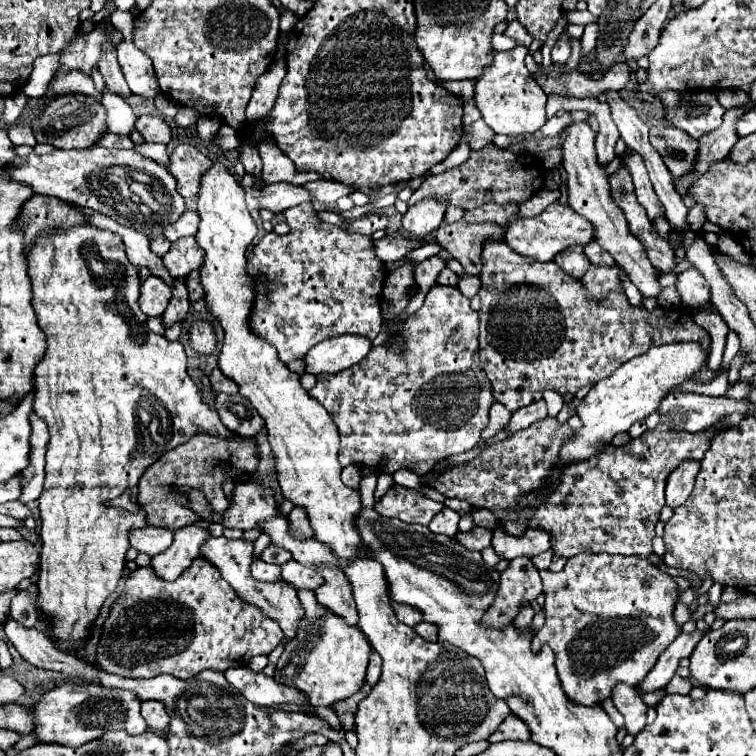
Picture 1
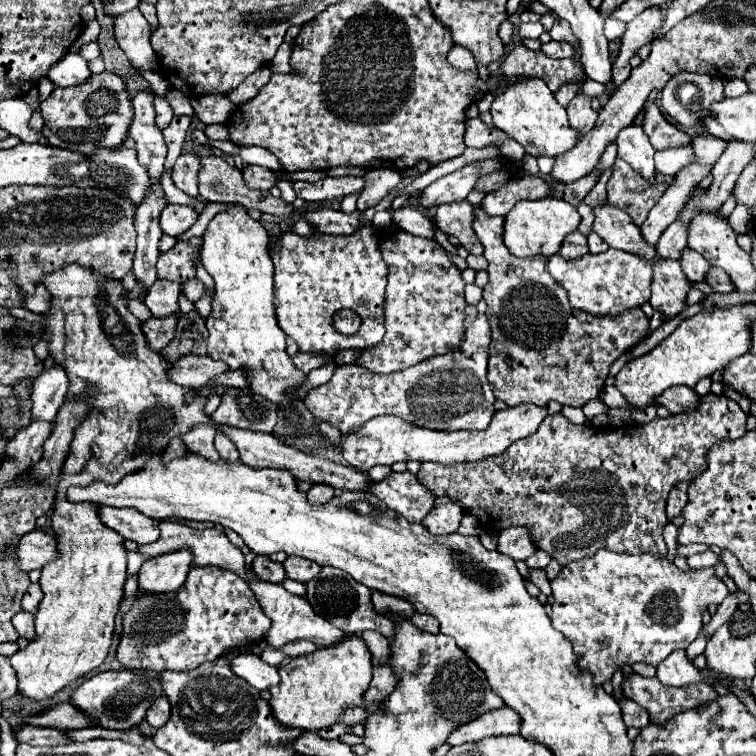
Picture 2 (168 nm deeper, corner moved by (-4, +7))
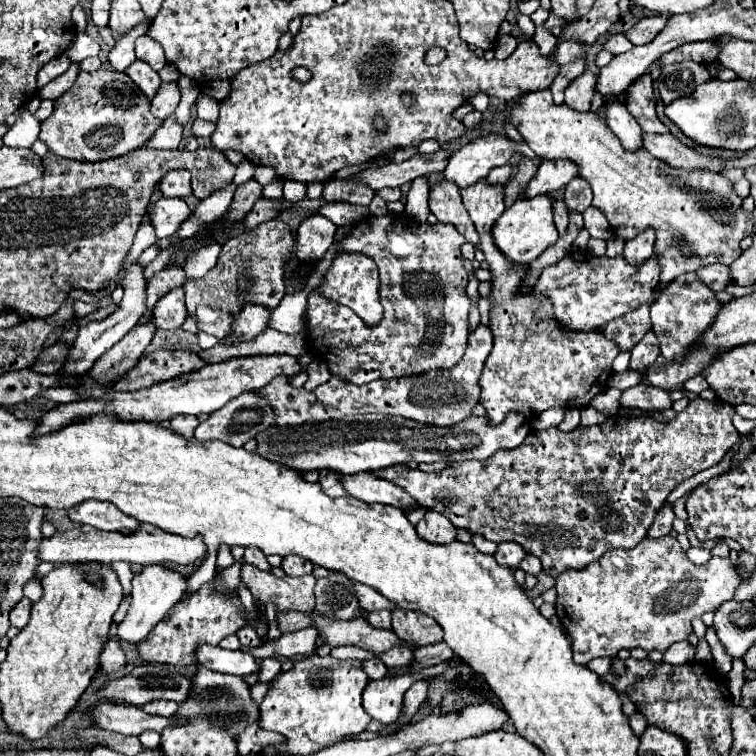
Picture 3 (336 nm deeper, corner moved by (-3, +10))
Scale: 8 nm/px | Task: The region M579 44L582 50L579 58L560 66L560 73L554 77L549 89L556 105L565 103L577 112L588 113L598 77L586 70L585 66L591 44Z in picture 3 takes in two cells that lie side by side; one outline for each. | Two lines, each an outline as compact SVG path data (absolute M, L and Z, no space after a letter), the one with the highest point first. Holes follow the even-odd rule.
M579 44L580 49L582 50L579 58L575 58L574 61L560 66L559 75L554 77L551 87L549 87L553 101L556 105L562 105L564 103L565 89L575 78L580 77L586 70L585 63L587 61L587 53L589 53L589 50L591 49L591 44Z
M585 70L567 86L564 92L564 103L569 108L582 113L591 111L591 100L596 91L596 77L591 71Z

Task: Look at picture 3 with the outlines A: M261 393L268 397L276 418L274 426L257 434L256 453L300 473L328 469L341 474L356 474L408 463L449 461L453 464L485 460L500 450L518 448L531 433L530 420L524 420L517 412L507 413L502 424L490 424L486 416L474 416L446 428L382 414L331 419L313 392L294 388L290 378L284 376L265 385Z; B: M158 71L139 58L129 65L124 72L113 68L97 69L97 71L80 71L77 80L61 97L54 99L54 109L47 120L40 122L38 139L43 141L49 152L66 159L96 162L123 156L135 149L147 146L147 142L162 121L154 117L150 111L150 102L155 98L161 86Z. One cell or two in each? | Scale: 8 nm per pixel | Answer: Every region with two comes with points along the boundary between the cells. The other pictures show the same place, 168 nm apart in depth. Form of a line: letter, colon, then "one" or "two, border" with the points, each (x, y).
A: two, border (330, 418), (323, 421), (306, 421), (295, 425), (274, 426)
B: two, border (123, 72), (136, 87), (150, 101)

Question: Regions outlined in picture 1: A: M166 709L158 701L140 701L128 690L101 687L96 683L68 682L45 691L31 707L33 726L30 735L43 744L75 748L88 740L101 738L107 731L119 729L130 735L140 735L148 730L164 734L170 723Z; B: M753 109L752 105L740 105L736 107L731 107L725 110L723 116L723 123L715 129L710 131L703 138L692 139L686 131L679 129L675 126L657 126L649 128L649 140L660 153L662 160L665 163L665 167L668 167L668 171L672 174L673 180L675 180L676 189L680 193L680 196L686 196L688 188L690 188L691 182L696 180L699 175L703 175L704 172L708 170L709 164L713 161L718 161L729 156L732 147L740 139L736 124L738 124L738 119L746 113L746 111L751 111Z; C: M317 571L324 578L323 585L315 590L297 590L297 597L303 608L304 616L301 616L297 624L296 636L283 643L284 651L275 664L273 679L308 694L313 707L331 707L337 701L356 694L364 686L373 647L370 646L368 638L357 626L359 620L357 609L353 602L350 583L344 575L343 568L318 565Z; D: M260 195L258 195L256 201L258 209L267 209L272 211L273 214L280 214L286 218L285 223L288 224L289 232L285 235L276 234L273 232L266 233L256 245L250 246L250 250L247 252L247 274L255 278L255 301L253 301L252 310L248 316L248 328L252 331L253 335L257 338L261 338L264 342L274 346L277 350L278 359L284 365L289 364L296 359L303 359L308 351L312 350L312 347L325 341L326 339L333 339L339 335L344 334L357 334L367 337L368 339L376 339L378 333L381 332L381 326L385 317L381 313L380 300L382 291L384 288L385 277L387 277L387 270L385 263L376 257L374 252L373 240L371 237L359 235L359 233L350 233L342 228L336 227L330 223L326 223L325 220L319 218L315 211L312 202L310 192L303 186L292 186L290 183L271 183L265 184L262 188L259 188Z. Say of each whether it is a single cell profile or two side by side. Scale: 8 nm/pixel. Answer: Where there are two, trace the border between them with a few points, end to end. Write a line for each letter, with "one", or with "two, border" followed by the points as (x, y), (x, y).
A: two, border (141, 701), (140, 713), (149, 729)
B: two, border (699, 140), (695, 169), (675, 180)
C: two, border (314, 590), (316, 598), (321, 603), (348, 623), (356, 626)
D: two, border (310, 201), (300, 202), (282, 212)

